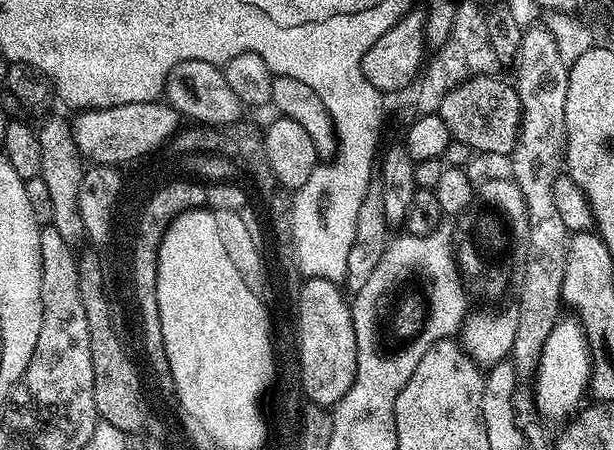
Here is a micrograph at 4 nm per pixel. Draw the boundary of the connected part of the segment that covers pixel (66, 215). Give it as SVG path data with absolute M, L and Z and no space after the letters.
M53 117L39 125L37 138L43 155L40 177L43 183L47 183L47 191L51 195L51 228L59 231L59 235L67 239L69 246L77 247L80 241L86 240L83 218L79 211L79 187L87 169L83 164L81 152L77 150L73 126L68 120Z

